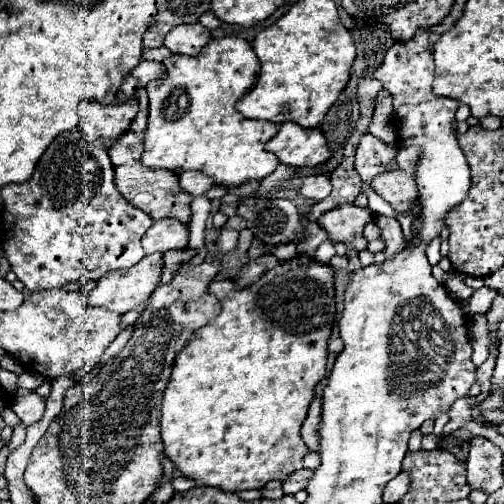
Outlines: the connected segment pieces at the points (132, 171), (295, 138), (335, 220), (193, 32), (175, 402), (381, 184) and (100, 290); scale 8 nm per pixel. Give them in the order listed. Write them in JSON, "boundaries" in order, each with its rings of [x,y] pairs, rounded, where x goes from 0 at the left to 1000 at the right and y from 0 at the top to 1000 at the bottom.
{"boundaries":[[[[286,175],[270,179],[270,194],[278,202],[278,218],[274,218],[270,234],[262,238],[258,254],[214,298],[222,329],[226,329],[230,373],[238,377],[238,385],[262,409],[286,417],[306,437],[317,437],[317,433],[353,433],[361,440],[377,440],[377,401],[381,401],[381,389],[373,389],[369,381],[357,381],[357,373],[349,369],[349,345],[333,341],[325,333],[290,333],[278,321],[282,274],[286,274],[290,230],[294,230],[294,190],[290,190],[290,179]]],[[[579,242],[556,246],[552,266],[528,286],[528,298],[548,306],[560,325],[583,333],[623,333],[655,313],[635,254],[595,254]]],[[[679,405],[675,413],[663,413],[647,421],[631,444],[647,456],[651,472],[659,480],[679,480],[687,488],[698,488],[706,500],[726,492],[726,472],[718,468],[722,448],[738,437],[734,413],[714,413],[702,405]]],[[[397,44],[389,48],[357,48],[329,67],[325,91],[345,107],[397,107],[397,99],[421,79],[413,56]]],[[[587,508],[575,520],[552,524],[544,536],[528,540],[512,560],[488,567],[488,571],[468,571],[460,556],[429,556],[413,567],[413,579],[429,587],[440,603],[440,619],[417,635],[409,647],[389,655],[389,663],[369,679],[369,687],[349,702],[341,742],[333,754],[333,766],[325,774],[321,790],[321,833],[317,833],[317,857],[321,857],[321,877],[325,877],[325,901],[345,917],[345,925],[361,937],[361,944],[385,952],[389,960],[401,964],[421,964],[440,976],[480,976],[496,968],[524,968],[528,956],[536,952],[563,952],[575,937],[599,929],[599,909],[611,897],[603,873],[595,869],[595,845],[607,829],[611,806],[623,790],[623,770],[627,762],[647,746],[647,702],[651,702],[651,667],[663,643],[663,623],[667,623],[667,603],[663,603],[663,532],[647,524],[631,524],[623,512],[611,508]]],[[[825,290],[796,294],[786,310],[790,337],[754,345],[738,357],[738,373],[786,417],[790,425],[819,419],[829,377],[817,357],[817,325],[829,319],[833,296]]],[[[306,500],[306,504],[286,508],[274,524],[266,524],[258,532],[242,532],[242,536],[226,536],[226,540],[206,544],[190,560],[190,571],[179,579],[179,603],[194,607],[194,611],[206,611],[206,615],[234,619],[234,623],[250,623],[254,615],[270,611],[274,603],[282,603],[282,599],[290,599],[298,591],[298,583],[313,567],[321,524],[325,524],[321,504]]]]}

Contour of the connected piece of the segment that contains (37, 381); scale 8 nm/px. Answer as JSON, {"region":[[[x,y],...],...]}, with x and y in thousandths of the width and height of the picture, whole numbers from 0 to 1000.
{"region":[[[48,734],[36,746],[36,770],[75,770],[83,758],[87,758],[87,746],[67,742],[67,738],[56,738],[56,734]]]}

